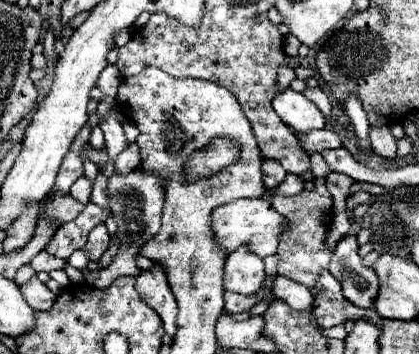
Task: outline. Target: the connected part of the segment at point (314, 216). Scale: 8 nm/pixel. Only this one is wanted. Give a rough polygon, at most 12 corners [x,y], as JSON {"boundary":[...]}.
{"boundary":[[324,179],[270,203],[288,221],[278,275],[314,289],[330,253],[332,195]]}

